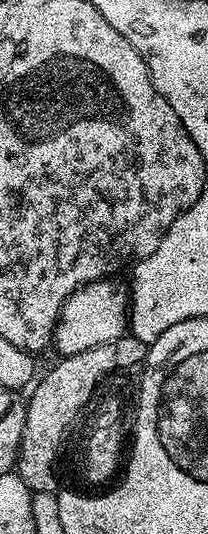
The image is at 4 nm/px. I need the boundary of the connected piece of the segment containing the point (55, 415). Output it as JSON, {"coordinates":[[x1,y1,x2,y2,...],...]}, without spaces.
{"coordinates":[[127,333,106,345,96,346,95,349,84,350,83,353,62,356,50,370,47,369,42,377,38,390,27,400,23,441,20,442,20,453,16,472,30,490,34,492,51,492,51,459,57,451,61,429,77,411,77,407,87,399,89,391,97,383,101,375,110,378,115,371,131,369,140,366,146,357,148,344,139,341,131,333]]}

